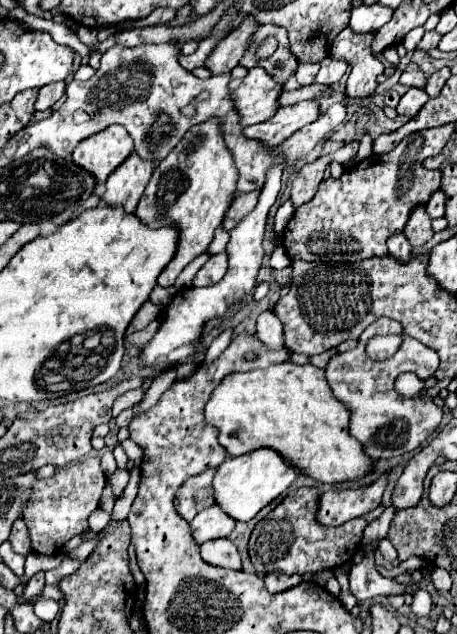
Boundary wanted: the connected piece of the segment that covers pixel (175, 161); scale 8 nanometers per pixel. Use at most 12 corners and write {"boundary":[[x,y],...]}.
{"boundary":[[222,120],[192,126],[156,166],[136,216],[176,224],[160,274],[208,250],[234,200],[238,168]]}

